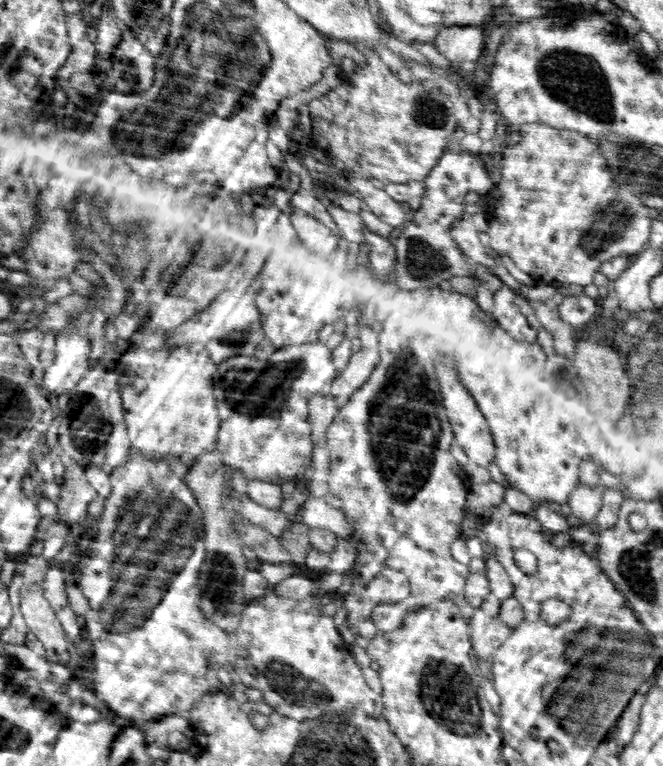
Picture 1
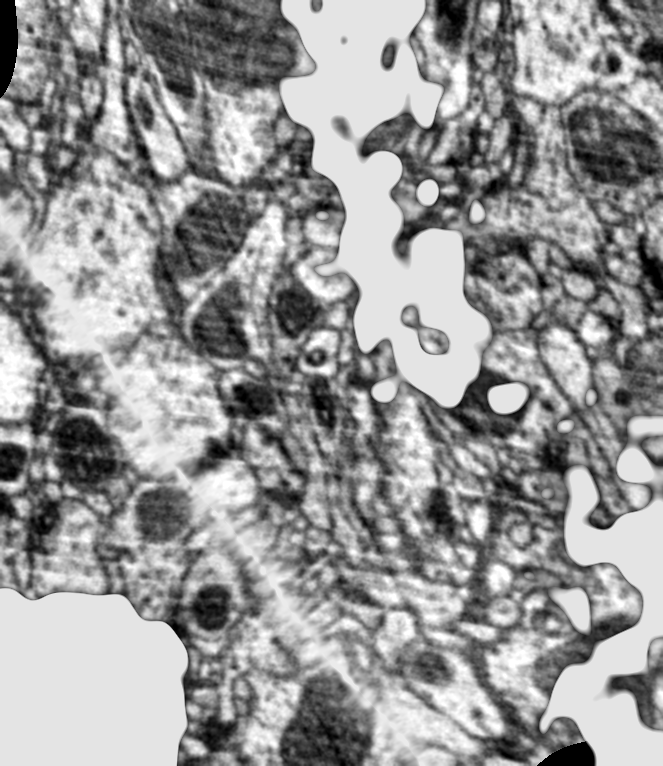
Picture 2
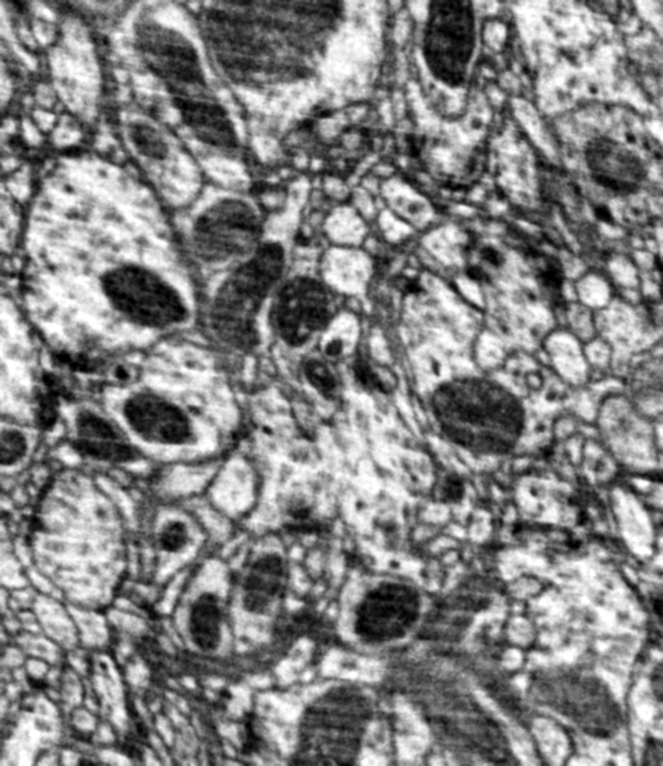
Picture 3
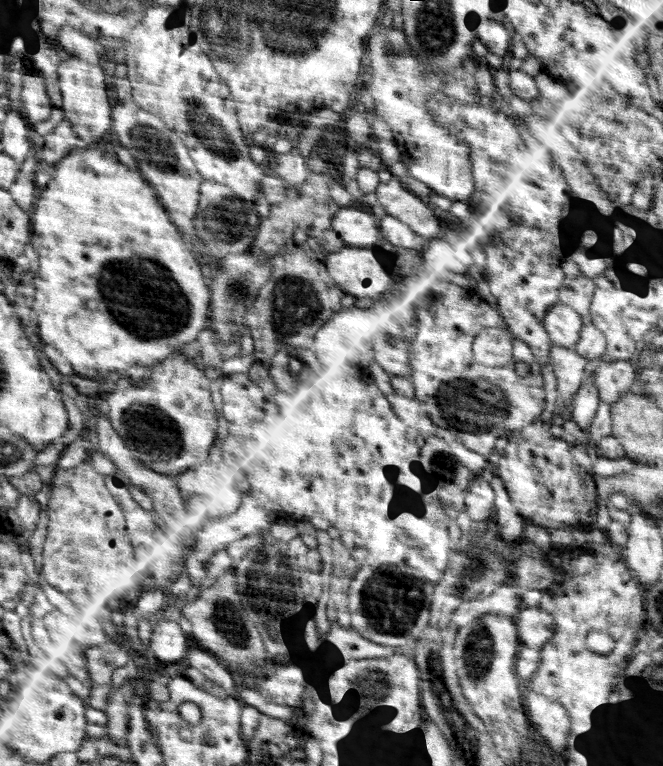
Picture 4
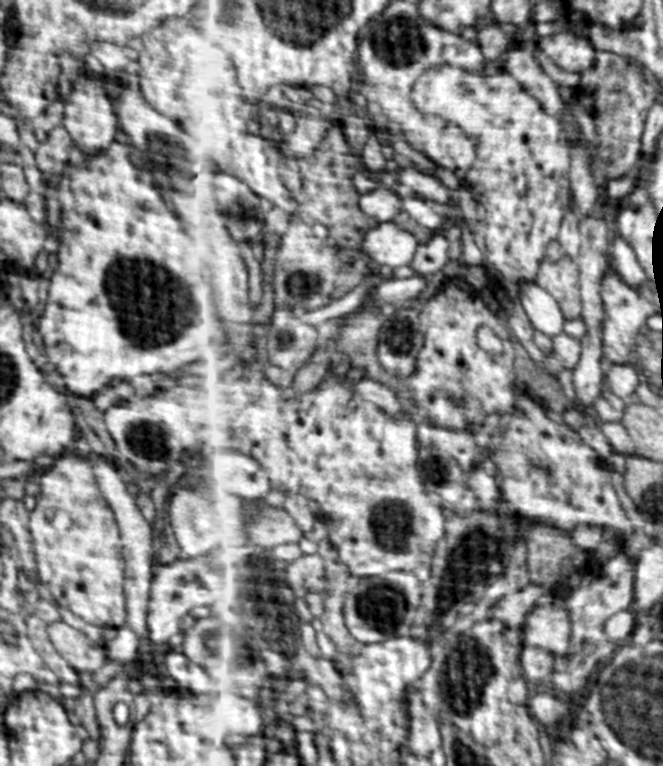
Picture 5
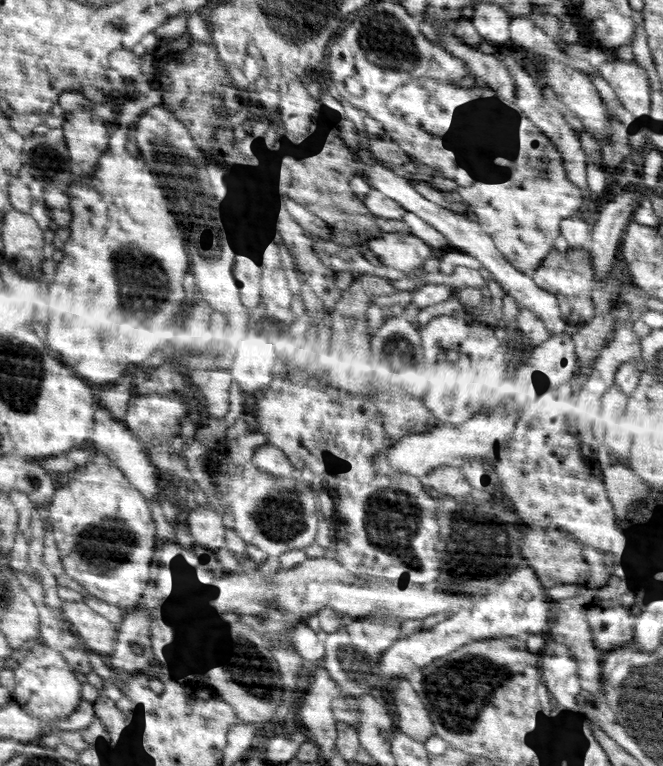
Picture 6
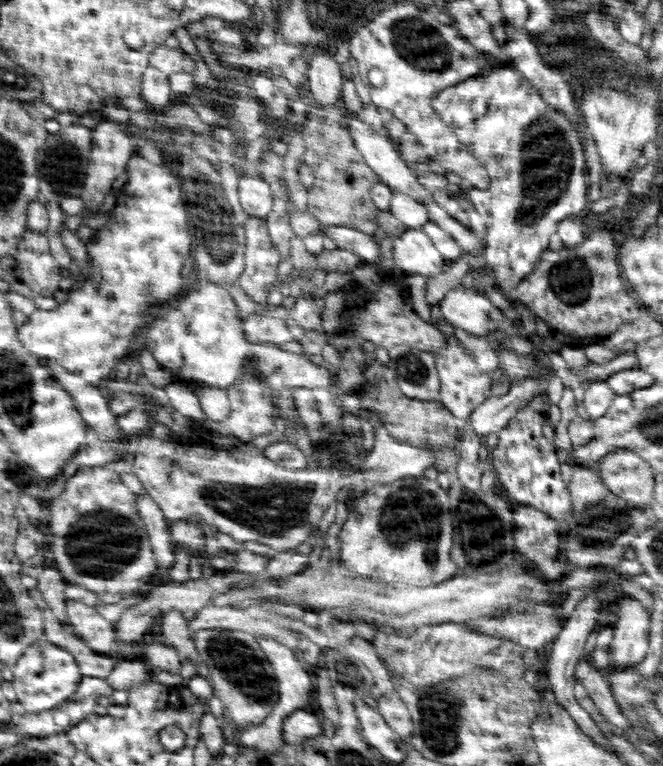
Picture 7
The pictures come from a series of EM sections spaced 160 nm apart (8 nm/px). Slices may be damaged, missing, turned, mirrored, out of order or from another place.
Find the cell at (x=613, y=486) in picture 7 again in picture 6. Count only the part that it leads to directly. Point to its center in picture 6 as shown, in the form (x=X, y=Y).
(x=654, y=456)

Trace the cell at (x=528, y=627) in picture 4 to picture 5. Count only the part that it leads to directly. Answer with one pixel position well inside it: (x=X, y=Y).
(x=548, y=625)

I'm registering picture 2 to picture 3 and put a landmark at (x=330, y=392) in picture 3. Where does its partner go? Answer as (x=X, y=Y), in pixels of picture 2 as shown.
(x=322, y=392)

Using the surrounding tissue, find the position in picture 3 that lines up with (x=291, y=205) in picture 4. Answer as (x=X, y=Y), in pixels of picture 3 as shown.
(x=300, y=205)

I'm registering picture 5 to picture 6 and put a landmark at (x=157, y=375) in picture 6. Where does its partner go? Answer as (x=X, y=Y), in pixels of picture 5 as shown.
(x=142, y=390)

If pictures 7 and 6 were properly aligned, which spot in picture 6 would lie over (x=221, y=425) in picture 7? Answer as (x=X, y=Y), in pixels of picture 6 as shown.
(x=226, y=420)

